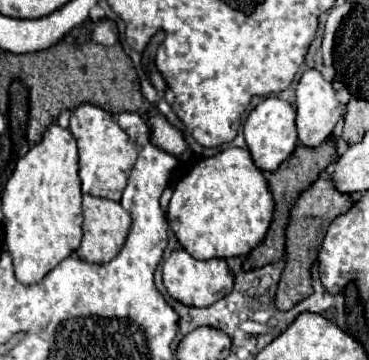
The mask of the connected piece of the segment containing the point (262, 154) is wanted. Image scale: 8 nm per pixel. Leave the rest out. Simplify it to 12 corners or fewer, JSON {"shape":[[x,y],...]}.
{"shape":[[263,99],[243,125],[253,161],[275,171],[297,147],[295,107]]}

